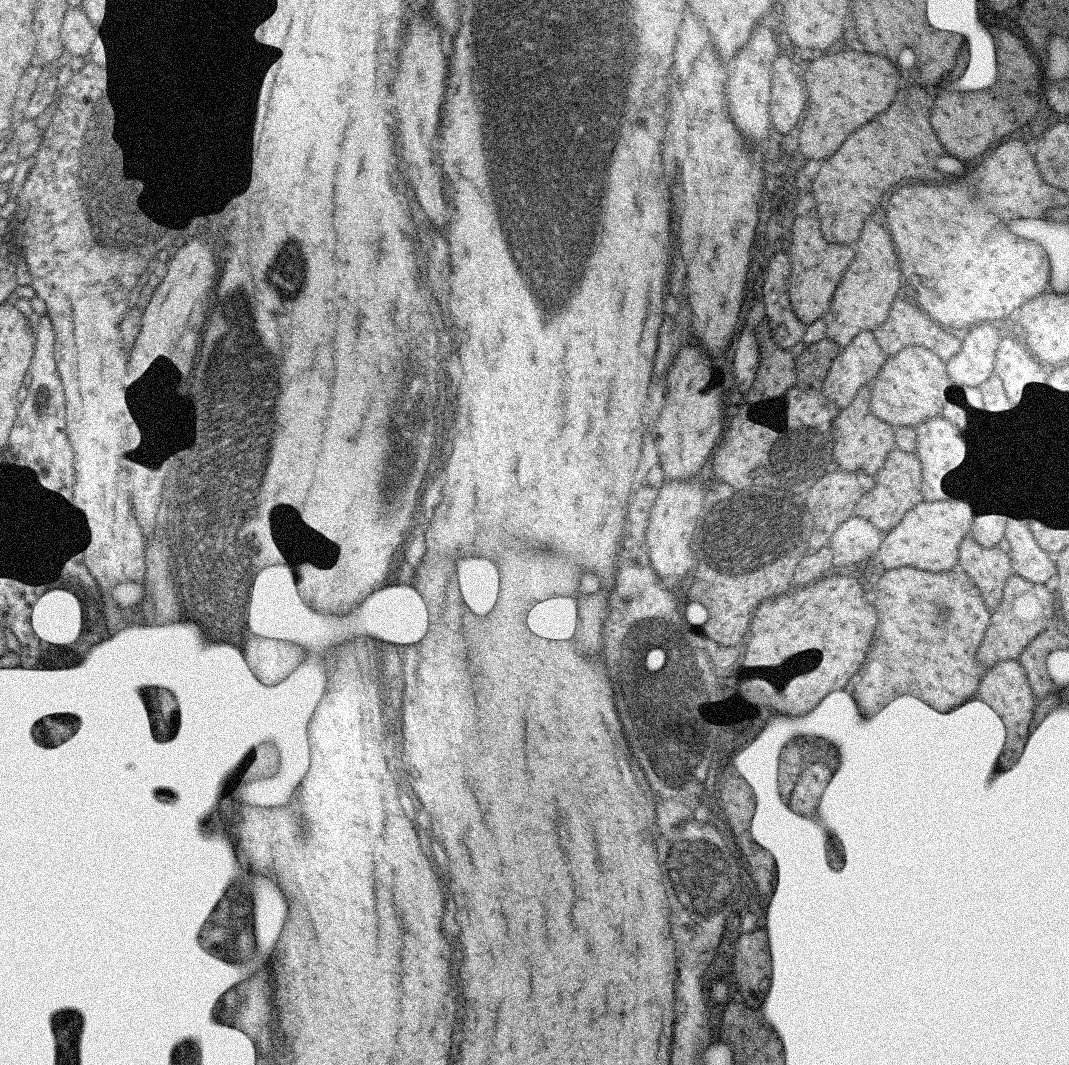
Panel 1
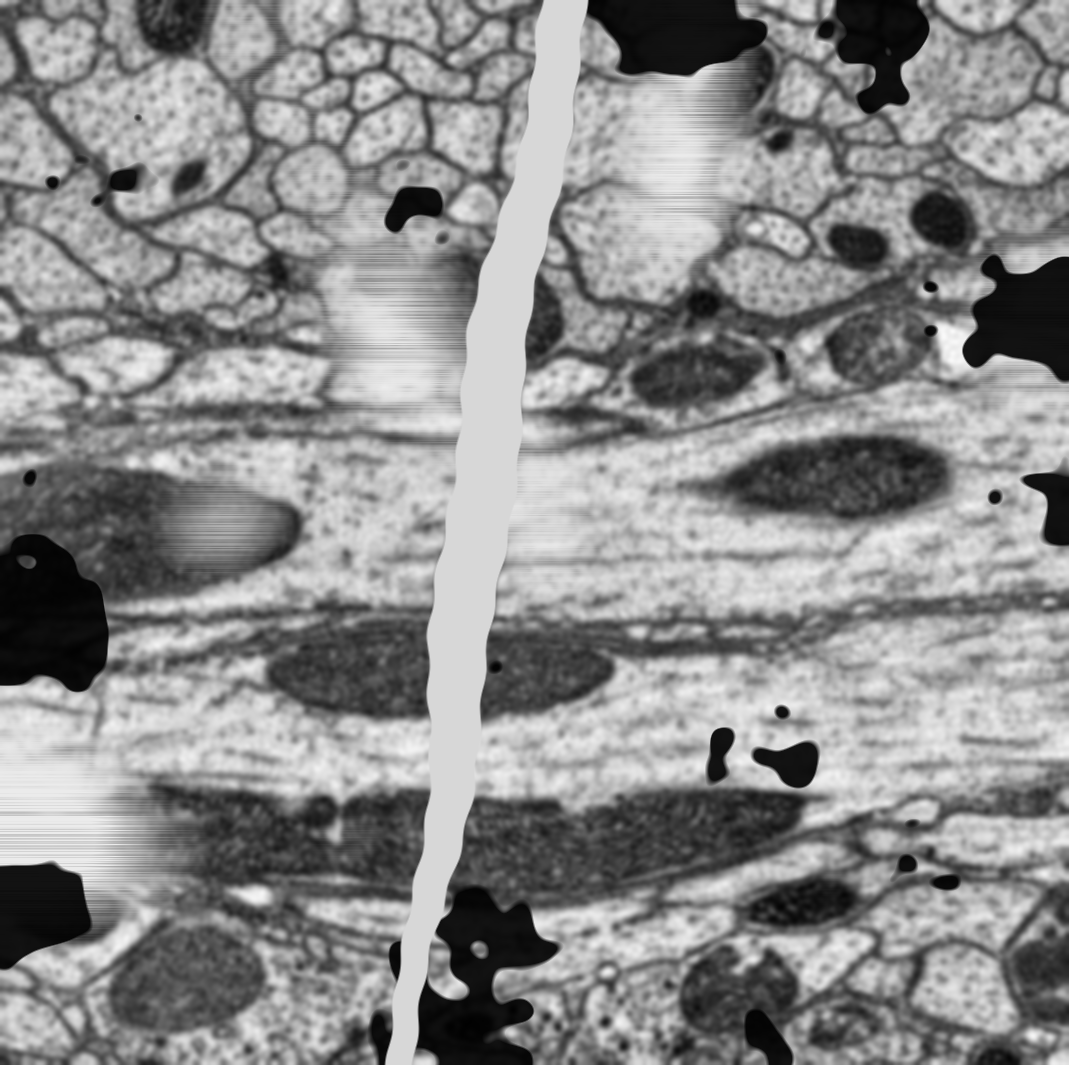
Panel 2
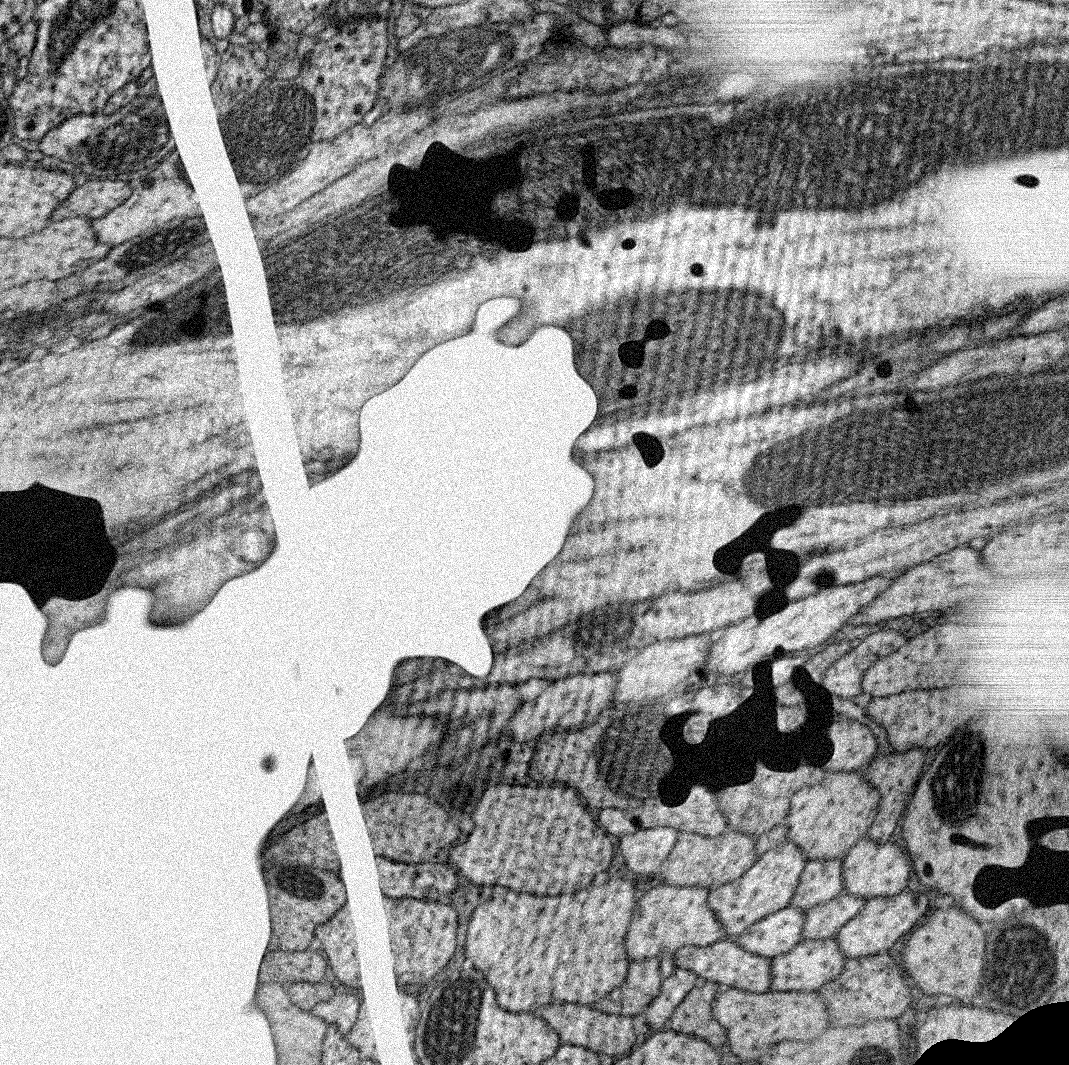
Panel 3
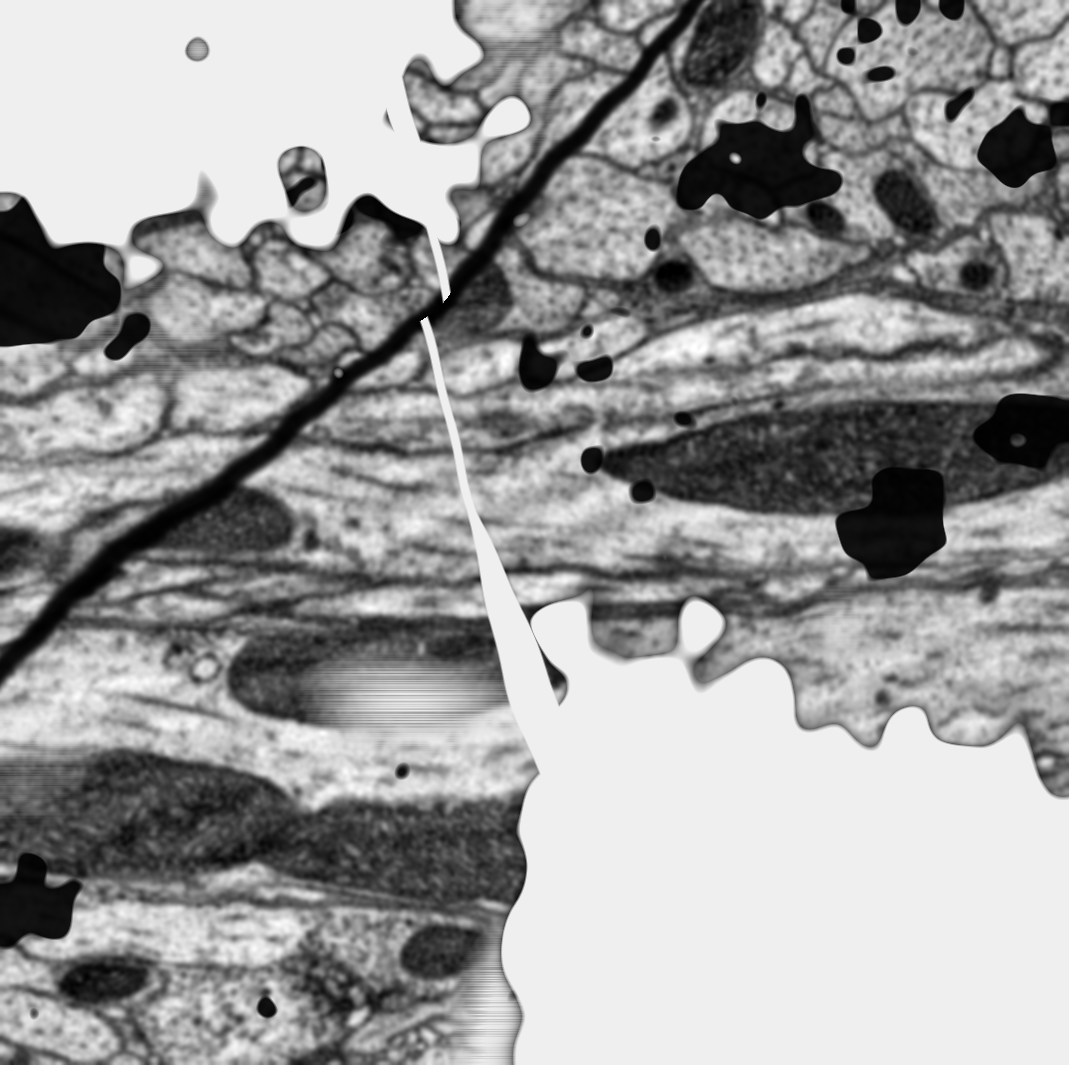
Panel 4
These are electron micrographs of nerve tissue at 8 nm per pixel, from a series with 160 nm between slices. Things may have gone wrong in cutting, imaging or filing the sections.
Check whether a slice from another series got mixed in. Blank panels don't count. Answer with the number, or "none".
none

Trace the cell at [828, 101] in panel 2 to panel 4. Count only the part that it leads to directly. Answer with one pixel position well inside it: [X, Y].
[804, 79]

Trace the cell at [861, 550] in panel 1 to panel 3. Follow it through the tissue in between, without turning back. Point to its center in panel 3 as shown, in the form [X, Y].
[644, 849]

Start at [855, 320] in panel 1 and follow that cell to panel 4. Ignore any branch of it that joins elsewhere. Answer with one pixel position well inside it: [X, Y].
[212, 253]

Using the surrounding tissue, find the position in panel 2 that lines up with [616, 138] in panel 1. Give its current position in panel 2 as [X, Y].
[134, 476]

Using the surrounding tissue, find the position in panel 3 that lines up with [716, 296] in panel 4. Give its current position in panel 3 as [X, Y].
[426, 784]

